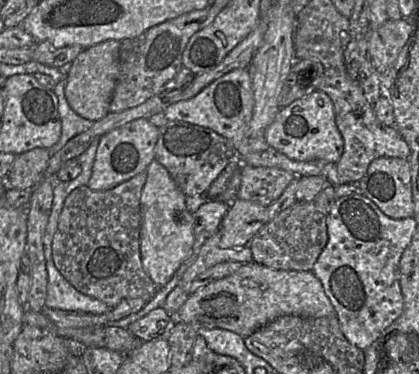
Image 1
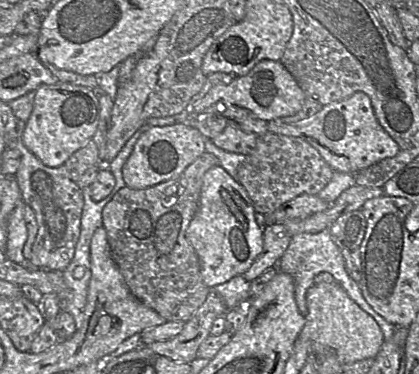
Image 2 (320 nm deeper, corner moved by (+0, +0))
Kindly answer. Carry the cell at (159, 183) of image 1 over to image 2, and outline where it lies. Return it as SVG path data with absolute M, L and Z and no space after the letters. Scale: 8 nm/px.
M223 168L209 169L203 177L198 210L186 231L186 238L199 258L204 284L212 288L246 272L263 250L264 227L258 223L243 186Z

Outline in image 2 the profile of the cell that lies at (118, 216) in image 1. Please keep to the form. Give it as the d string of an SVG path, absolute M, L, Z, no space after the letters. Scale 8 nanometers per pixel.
M203 153L180 175L144 189L118 190L102 210L102 226L107 233L111 255L133 296L167 321L187 322L205 302L211 288L202 280L199 258L186 238L187 228L199 207L205 173L219 166L212 153Z

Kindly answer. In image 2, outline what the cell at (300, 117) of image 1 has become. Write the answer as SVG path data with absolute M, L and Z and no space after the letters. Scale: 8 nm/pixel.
M356 92L340 102L323 106L321 110L306 121L297 124L284 124L279 120L269 121L268 132L301 138L313 146L334 170L357 174L358 172L394 157L399 145L381 127L376 119L371 100L363 92Z

